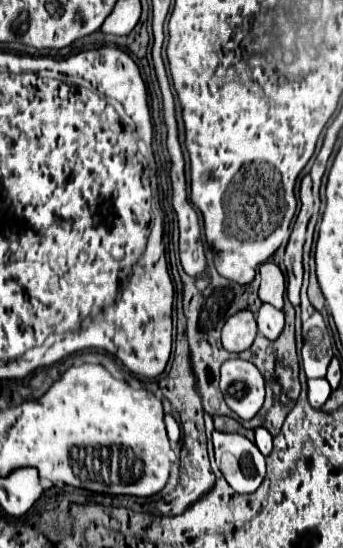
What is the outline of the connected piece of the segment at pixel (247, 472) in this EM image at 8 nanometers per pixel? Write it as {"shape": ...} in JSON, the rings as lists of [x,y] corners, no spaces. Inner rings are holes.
{"shape":[[[213,432],[215,460],[229,482],[239,494],[251,494],[265,478],[265,456],[259,448],[241,434]]]}

